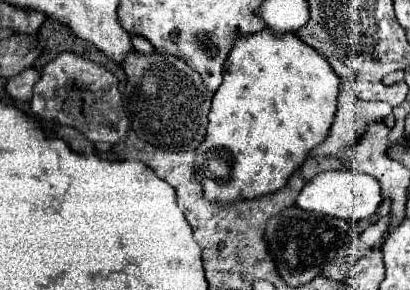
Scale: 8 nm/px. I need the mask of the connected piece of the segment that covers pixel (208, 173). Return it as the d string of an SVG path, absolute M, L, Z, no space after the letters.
M264 28L238 38L228 56L224 82L212 98L206 138L196 150L194 174L202 186L204 198L212 204L226 206L228 202L252 200L284 188L292 172L304 164L310 150L326 140L334 122L338 94L340 78L332 66L296 34L288 32L276 36Z

